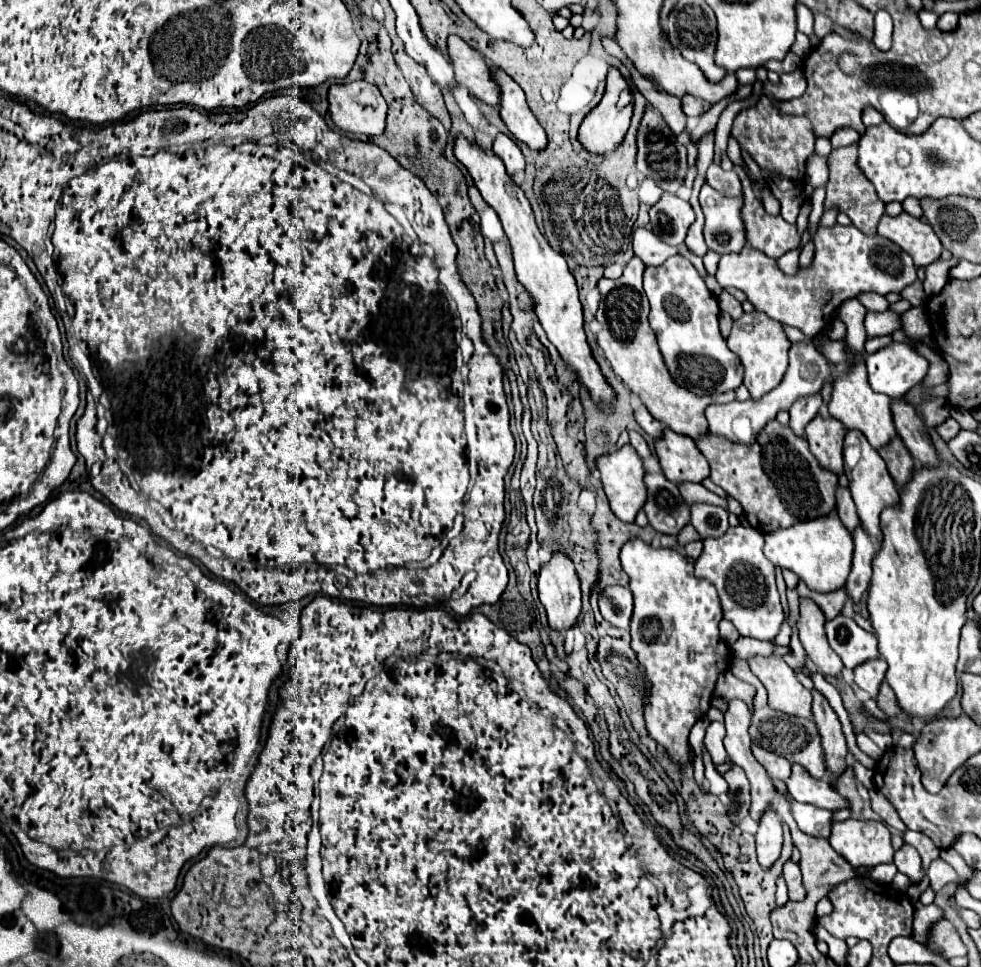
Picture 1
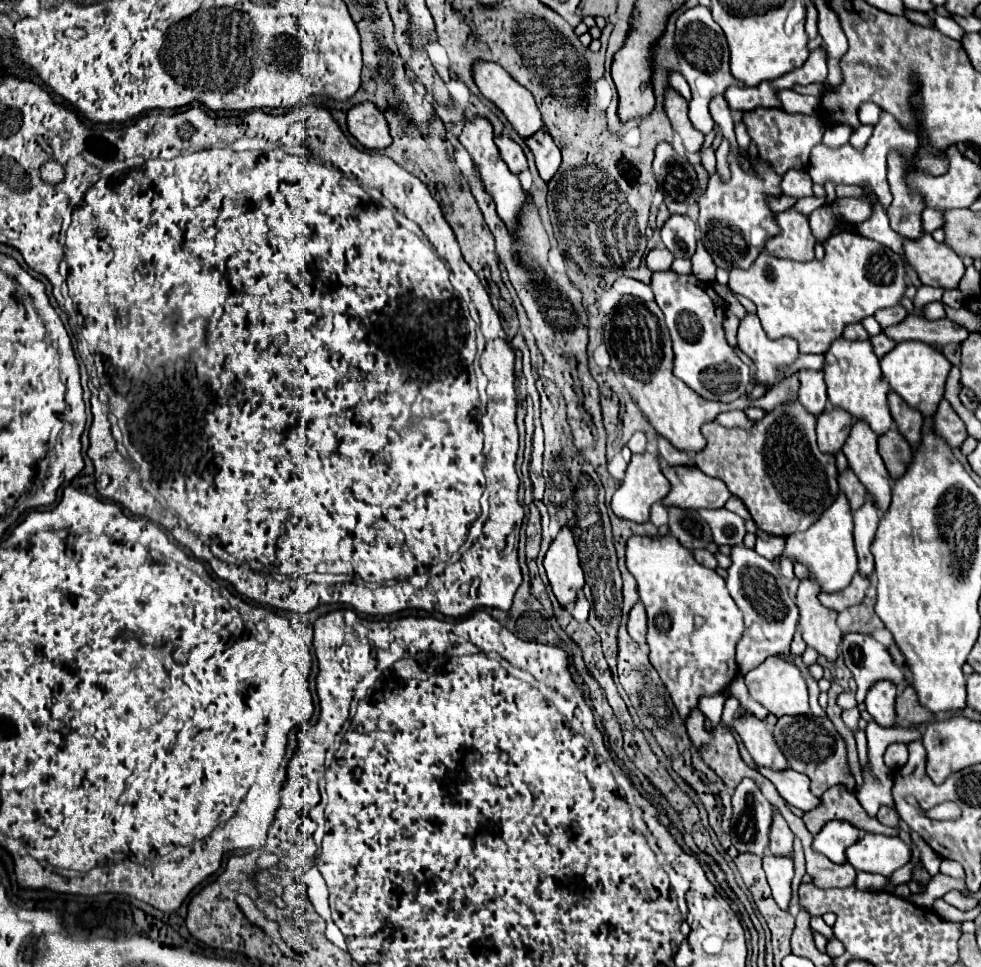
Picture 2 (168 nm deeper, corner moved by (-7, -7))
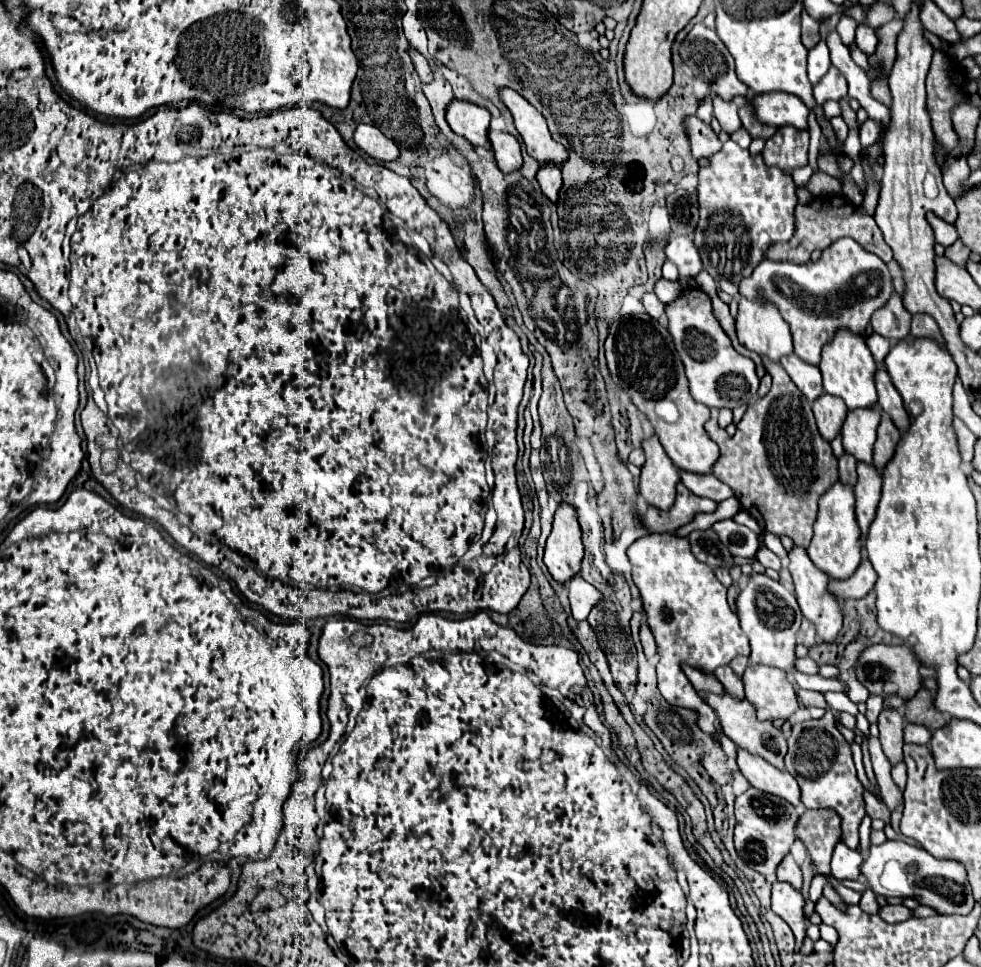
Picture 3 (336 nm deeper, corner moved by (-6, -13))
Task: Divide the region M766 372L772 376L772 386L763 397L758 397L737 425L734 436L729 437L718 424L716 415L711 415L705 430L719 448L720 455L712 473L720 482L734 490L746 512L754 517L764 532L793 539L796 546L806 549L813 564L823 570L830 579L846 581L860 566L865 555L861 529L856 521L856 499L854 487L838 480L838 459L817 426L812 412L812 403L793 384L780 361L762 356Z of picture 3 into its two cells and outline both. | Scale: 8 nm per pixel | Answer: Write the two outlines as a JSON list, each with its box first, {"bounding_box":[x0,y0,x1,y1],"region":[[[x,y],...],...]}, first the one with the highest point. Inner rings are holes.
[{"bounding_box":[705,356,838,549],"region":[[[762,356],[766,372],[772,376],[772,386],[763,397],[758,397],[737,425],[734,436],[729,437],[718,424],[716,415],[711,415],[705,424],[705,430],[719,448],[720,455],[712,473],[720,482],[728,484],[734,490],[734,496],[740,501],[746,512],[754,517],[764,532],[793,539],[796,546],[807,549],[814,536],[814,525],[818,514],[818,500],[838,479],[838,459],[831,450],[830,442],[825,440],[817,426],[812,412],[812,403],[793,384],[780,361],[772,361]]]},{"bounding_box":[806,479,865,581],"region":[[[837,479],[818,500],[818,514],[814,525],[814,536],[806,549],[813,564],[823,570],[830,579],[846,581],[860,566],[865,555],[861,529],[856,521],[856,499],[854,487]]]}]

